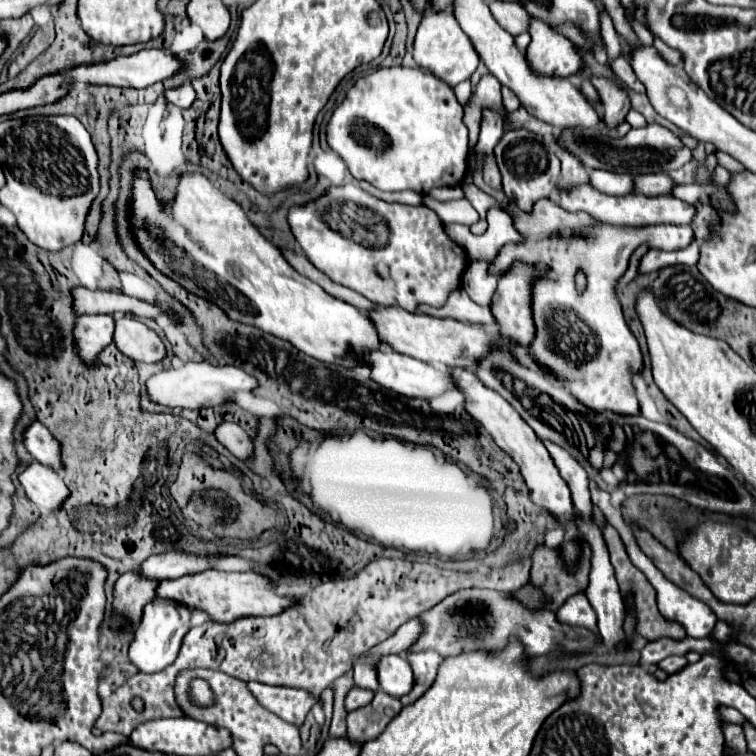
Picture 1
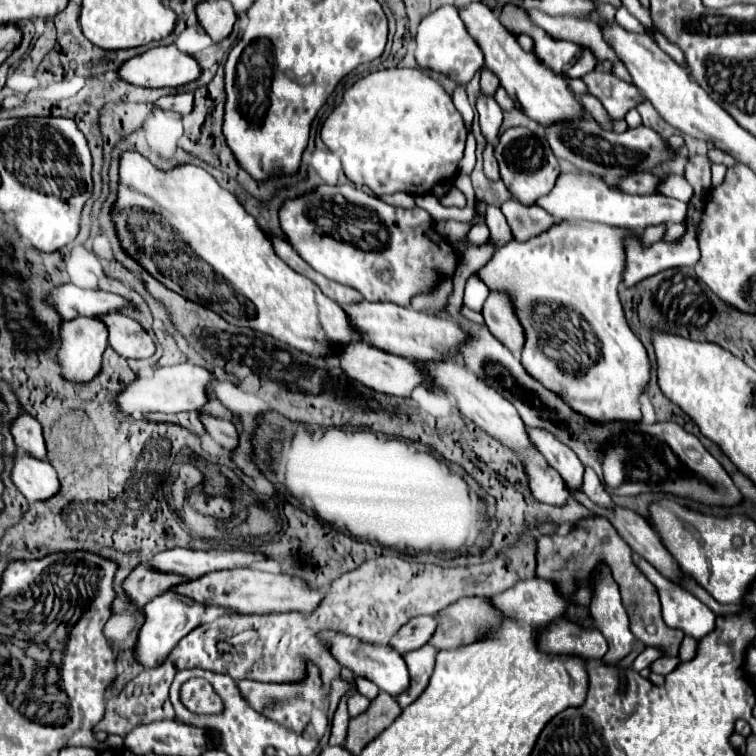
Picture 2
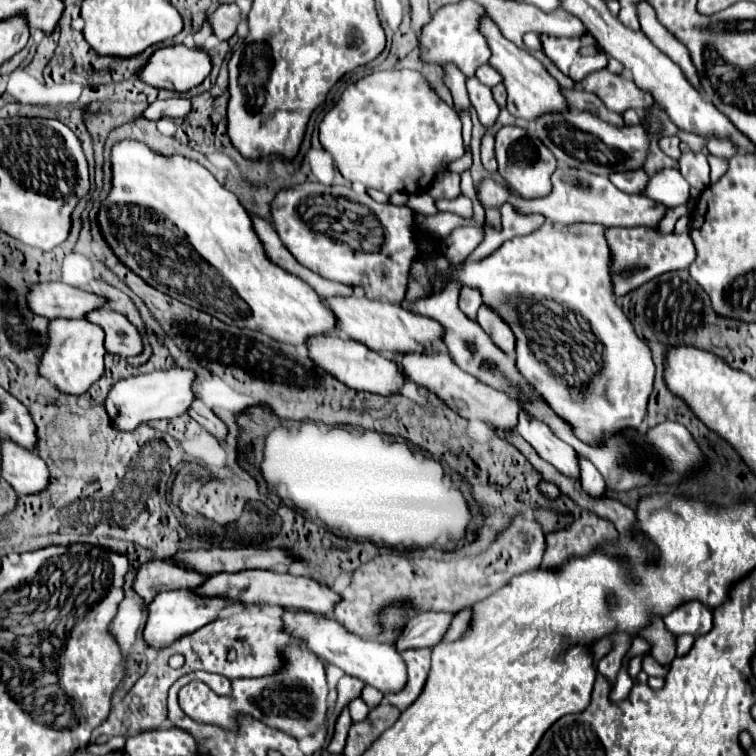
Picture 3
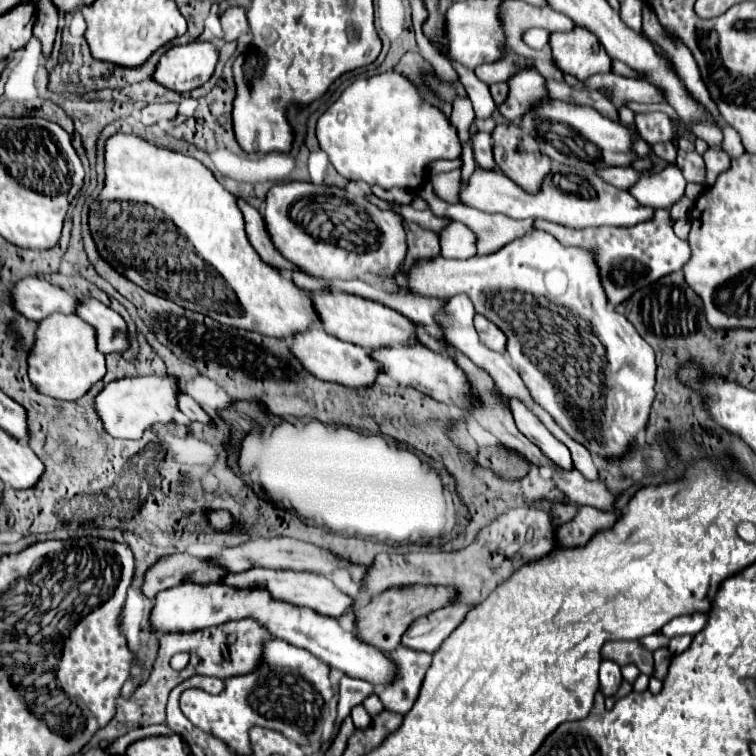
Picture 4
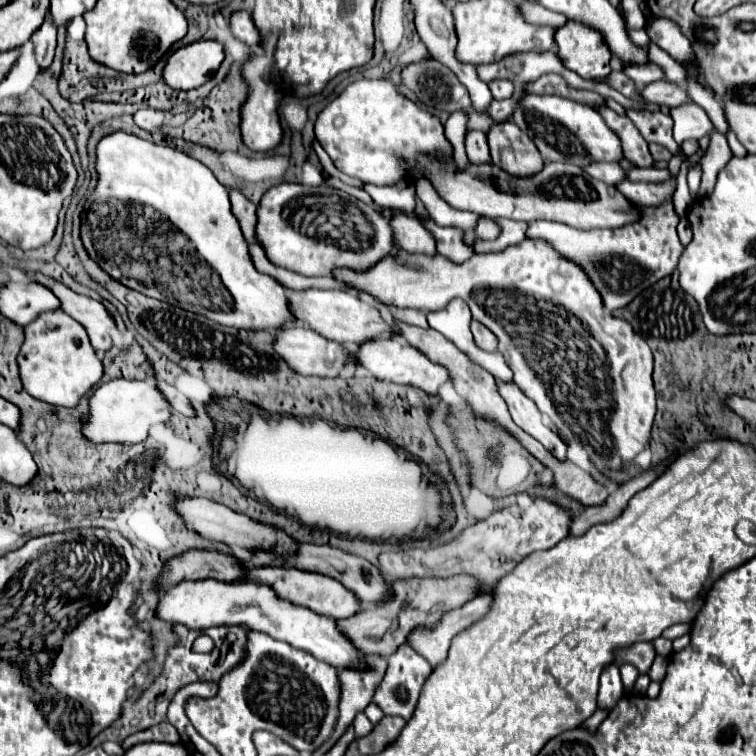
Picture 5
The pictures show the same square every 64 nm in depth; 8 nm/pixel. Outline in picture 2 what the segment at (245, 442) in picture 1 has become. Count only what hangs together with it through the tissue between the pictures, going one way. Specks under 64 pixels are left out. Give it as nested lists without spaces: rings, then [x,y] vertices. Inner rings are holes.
[[[198,414],[206,432],[216,440],[220,442],[226,450],[234,450],[236,444],[238,444],[238,432],[236,432],[236,426],[228,420],[222,420],[222,418],[216,418],[216,416],[210,416],[210,414]]]

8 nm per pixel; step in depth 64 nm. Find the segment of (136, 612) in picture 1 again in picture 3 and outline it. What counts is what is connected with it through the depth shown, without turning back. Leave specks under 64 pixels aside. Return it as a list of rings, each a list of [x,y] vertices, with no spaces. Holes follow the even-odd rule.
[[[164,558],[140,566],[138,576],[134,580],[134,590],[144,598],[144,602],[150,602],[162,590],[196,588],[202,586],[206,580],[206,574],[200,574],[194,568],[184,568],[172,558]]]

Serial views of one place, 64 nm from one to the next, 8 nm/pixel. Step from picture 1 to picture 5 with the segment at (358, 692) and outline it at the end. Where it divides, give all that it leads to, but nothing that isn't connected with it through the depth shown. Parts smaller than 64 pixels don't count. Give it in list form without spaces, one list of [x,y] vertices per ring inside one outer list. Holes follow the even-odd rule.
[[[362,712],[360,716],[356,716],[356,720],[354,720],[354,730],[356,730],[356,736],[358,736],[358,738],[368,736],[368,734],[372,732],[372,724],[370,724],[370,720],[366,718],[364,712]]]

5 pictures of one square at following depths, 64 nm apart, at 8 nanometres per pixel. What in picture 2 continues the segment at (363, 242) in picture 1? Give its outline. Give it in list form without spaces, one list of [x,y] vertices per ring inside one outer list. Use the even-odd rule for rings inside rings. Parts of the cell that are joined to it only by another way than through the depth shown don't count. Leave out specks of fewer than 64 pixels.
[[[318,186],[298,198],[284,200],[278,218],[286,240],[308,266],[324,274],[328,280],[356,288],[368,302],[394,302],[398,306],[408,306],[414,294],[430,292],[442,276],[452,276],[458,264],[448,242],[432,230],[432,218],[426,210],[396,208],[362,190],[344,194],[342,186]]]

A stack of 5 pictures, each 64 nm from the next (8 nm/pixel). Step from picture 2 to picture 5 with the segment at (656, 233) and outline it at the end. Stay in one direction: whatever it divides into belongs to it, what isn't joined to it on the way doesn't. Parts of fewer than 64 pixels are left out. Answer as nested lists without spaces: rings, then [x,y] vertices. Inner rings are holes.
[[[700,150],[696,154],[688,157],[687,161],[683,162],[680,167],[677,177],[677,187],[673,197],[673,204],[676,212],[682,217],[686,215],[693,204],[693,199],[690,196],[687,184],[688,169],[692,163],[700,162],[703,153],[704,151]]]

